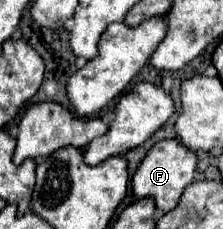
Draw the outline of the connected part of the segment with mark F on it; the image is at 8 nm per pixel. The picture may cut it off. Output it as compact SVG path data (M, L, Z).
M177 138L155 142L151 146L151 150L147 152L147 156L143 158L143 162L139 164L139 168L135 170L135 174L133 174L133 180L131 180L133 196L135 198L153 198L155 208L159 212L169 212L179 202L179 196L181 196L183 188L193 182L195 166L197 166L195 152L191 152L189 148L179 144Z

